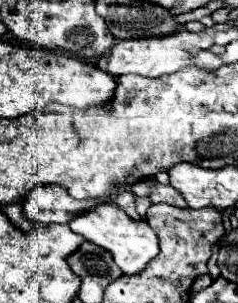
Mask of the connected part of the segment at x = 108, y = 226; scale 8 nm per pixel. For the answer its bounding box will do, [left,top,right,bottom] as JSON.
[68,202,158,274]

